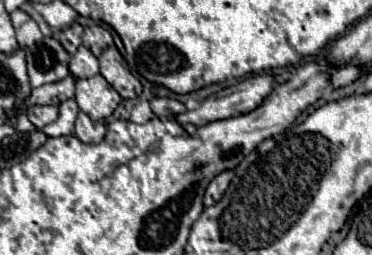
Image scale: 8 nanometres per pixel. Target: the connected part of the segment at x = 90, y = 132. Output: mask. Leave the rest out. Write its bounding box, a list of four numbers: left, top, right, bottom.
[75,112,107,142]

